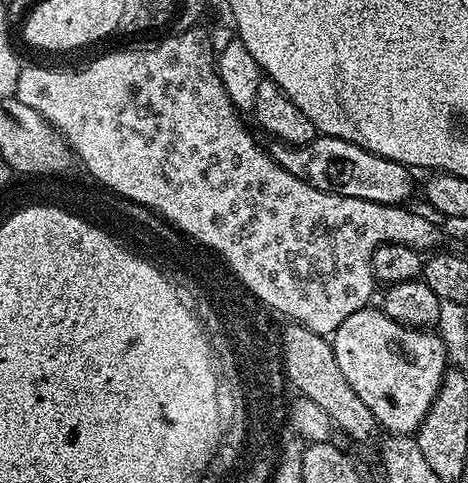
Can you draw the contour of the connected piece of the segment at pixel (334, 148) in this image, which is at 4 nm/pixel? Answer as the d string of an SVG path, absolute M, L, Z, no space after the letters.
M322 134L302 146L292 146L282 140L272 139L265 151L289 174L302 176L317 190L336 192L345 198L361 198L365 202L403 206L411 196L412 173L404 164L381 158L353 142Z

